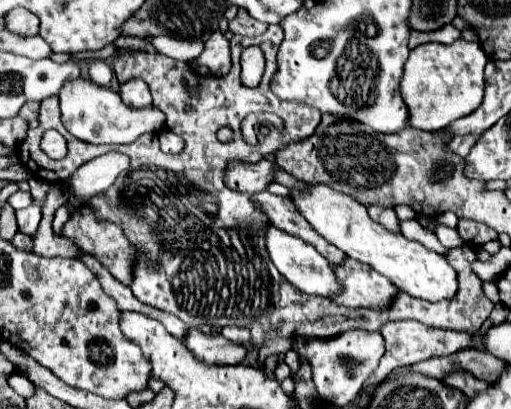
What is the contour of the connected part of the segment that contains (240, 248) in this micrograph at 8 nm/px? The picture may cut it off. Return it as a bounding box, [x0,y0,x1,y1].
[18,25,494,349]

